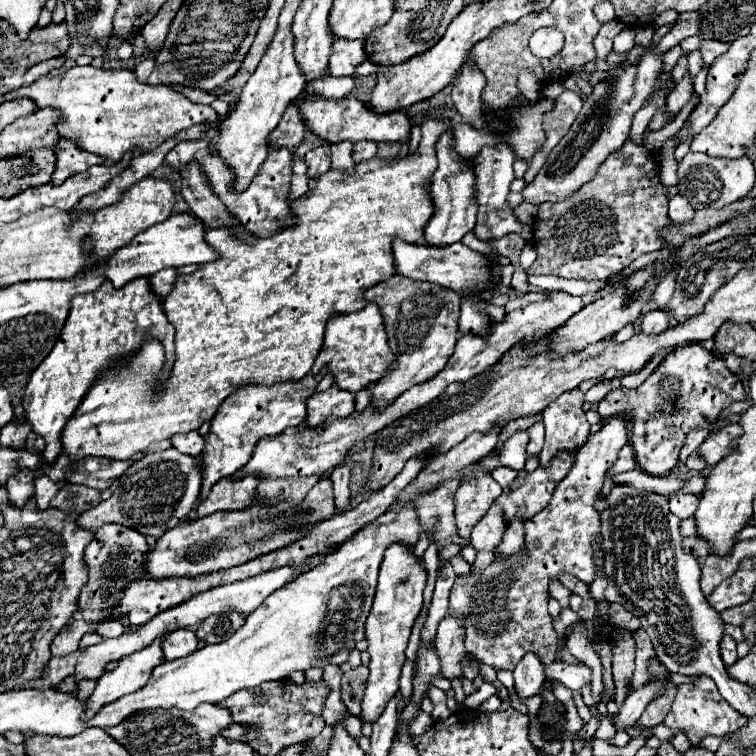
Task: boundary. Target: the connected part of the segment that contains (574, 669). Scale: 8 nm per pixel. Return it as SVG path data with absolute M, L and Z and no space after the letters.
M556 660L552 664L546 666L546 678L554 678L554 680L560 680L564 686L568 686L570 690L576 690L580 692L592 678L592 670L584 664L584 662L578 662L578 664L568 664L568 662L562 662L562 660Z

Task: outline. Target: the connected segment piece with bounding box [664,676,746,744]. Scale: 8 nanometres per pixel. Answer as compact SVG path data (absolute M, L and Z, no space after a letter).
M696 676L692 682L680 684L676 692L676 700L664 718L664 724L668 728L682 728L684 734L690 738L692 744L698 744L706 734L712 736L724 736L728 732L734 732L746 724L746 718L736 712L718 692L716 684L708 676Z

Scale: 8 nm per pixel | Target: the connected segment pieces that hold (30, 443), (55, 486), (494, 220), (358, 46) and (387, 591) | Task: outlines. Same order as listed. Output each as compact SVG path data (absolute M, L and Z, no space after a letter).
M30 432L26 438L26 450L28 452L36 452L39 454L43 460L42 452L45 448L44 439L41 436L36 436L34 432Z
M48 476L36 478L36 506L40 510L46 510L50 506L50 500L58 494L58 490L64 486L64 482L54 482Z
M498 142L494 146L484 146L478 156L476 156L476 200L478 200L478 222L474 226L474 234L480 240L492 240L492 238L500 238L504 234L514 232L523 237L526 241L533 238L533 226L523 225L516 218L514 212L510 210L510 206L506 204L506 196L508 196L508 186L514 180L514 152L508 144Z
M334 38L332 52L328 58L328 74L332 76L352 76L354 68L366 60L364 40L344 40Z
M392 544L384 552L384 560L380 564L378 586L370 616L366 620L366 640L370 652L370 676L366 682L366 694L362 700L362 714L364 722L374 722L380 712L384 712L386 704L398 690L400 668L404 664L404 650L416 622L416 616L422 610L422 590L426 586L426 568L424 560L420 560L412 548L404 548L404 544Z

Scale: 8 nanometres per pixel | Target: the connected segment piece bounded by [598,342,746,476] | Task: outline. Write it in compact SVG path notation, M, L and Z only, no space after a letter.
M692 342L672 350L638 388L618 386L612 390L598 404L598 414L602 418L624 414L632 422L630 442L636 460L642 470L658 476L676 466L688 430L710 426L720 410L736 400L744 400L744 386L742 382L738 386L738 382L740 380L726 368L720 356L706 350L700 342Z

